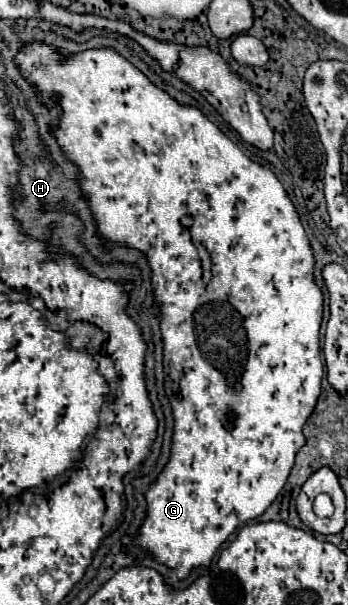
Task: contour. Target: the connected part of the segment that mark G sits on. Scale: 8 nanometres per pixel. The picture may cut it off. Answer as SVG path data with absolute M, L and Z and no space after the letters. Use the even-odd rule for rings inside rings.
M32 43L26 45L24 51L16 57L16 63L20 65L22 75L38 87L38 93L42 95L44 103L52 103L52 95L60 97L62 107L62 119L60 127L56 129L56 137L60 147L66 151L68 159L74 161L82 171L82 191L90 197L90 207L98 225L98 233L108 241L108 245L128 245L136 247L146 253L148 263L152 267L152 285L156 301L162 303L160 313L160 327L162 327L163 353L180 373L180 385L176 397L172 397L172 409L174 409L174 437L172 437L172 457L170 463L160 473L158 481L146 491L148 501L148 513L142 523L140 535L134 541L136 545L152 551L156 561L176 569L176 575L180 579L186 579L190 569L202 565L208 567L212 557L216 555L218 547L234 533L242 523L262 515L272 501L282 491L290 469L294 465L296 451L306 443L302 435L302 427L306 419L312 415L324 365L320 359L320 321L322 321L322 301L324 295L320 287L314 283L314 255L312 247L308 243L308 237L304 233L304 227L300 223L300 217L288 199L282 183L276 179L276 175L270 169L264 169L262 165L250 161L214 123L210 123L196 107L184 107L176 103L170 95L166 95L162 89L154 87L132 63L128 63L124 57L120 57L114 49L90 49L84 53L78 53L74 59L60 57L52 47L46 43ZM196 243L204 245L204 249L212 257L212 279L210 283L204 283L202 275L202 261L198 255Z

